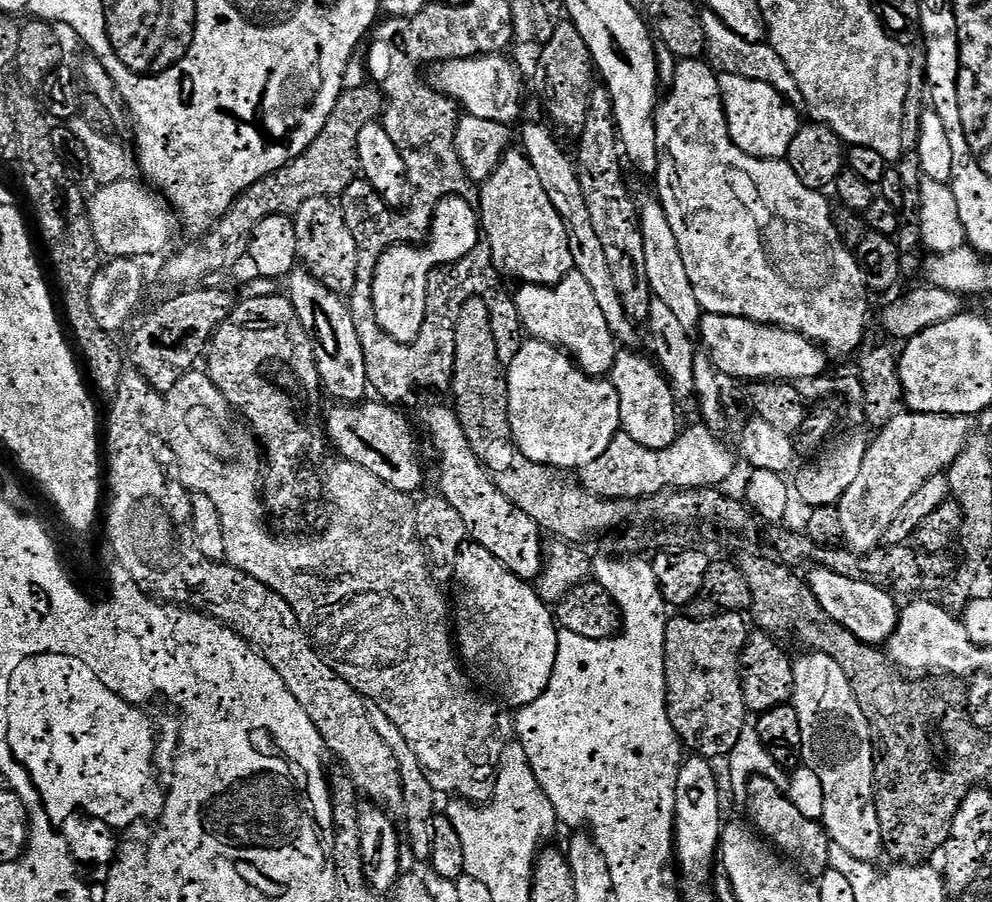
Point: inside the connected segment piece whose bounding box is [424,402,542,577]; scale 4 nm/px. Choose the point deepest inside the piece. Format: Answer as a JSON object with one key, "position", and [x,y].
{"position":[494,522]}

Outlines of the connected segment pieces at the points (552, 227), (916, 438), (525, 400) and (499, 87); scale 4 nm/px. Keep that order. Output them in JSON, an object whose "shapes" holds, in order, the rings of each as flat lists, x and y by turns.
{"shapes":[[[508,150,492,176,482,184,482,211,479,213,483,239,492,251,492,263,501,273,509,272,524,284,555,286,574,271,569,230,543,189,542,181,523,151]],[[897,411,889,424,879,429,871,439,858,478,854,478,850,490,846,490,840,499,843,543,861,554,881,547,898,510,922,488,923,483,951,467,973,432,974,420,970,416]],[[539,338,525,339,506,371,512,438,526,458,579,470,603,454,621,431,620,395,611,379,589,376,557,345]],[[472,56,469,60,445,60,435,65,430,84,455,100,467,115,511,125,520,116,520,80,504,56]]]}

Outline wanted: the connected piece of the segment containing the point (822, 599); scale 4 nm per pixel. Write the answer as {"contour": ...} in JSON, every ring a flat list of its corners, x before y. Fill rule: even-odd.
{"contour":[[817,567,806,577,806,583,812,590,816,603,835,624,842,625,850,634,854,634,862,642,883,645,896,632,900,623,900,612,896,608,897,597,891,591,866,582,851,581,850,578,839,577,829,569]]}

